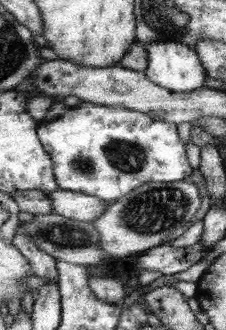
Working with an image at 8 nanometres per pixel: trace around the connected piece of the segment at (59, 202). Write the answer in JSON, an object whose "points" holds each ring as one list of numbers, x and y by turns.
{"points":[[58,189,47,193,51,198,54,213,67,219,95,222,108,209,107,201,94,195]]}

